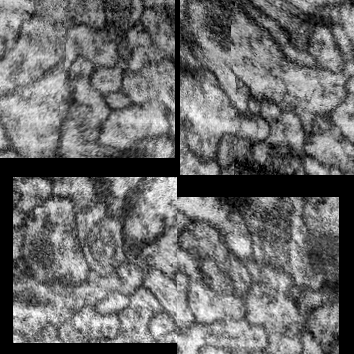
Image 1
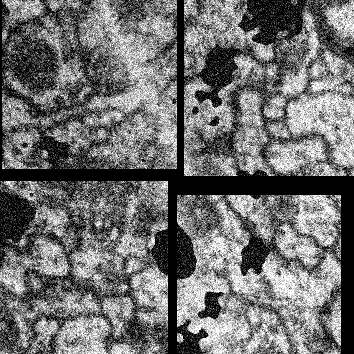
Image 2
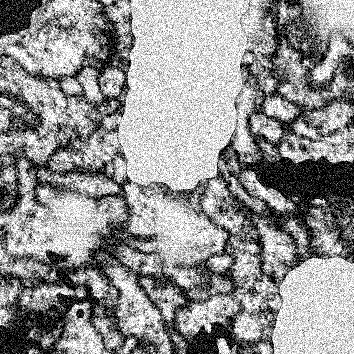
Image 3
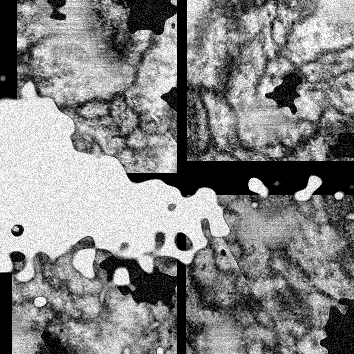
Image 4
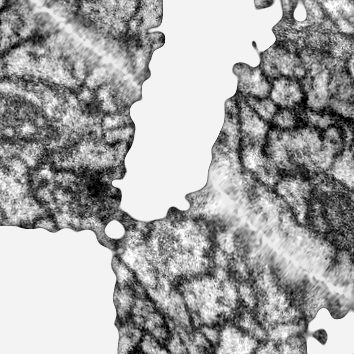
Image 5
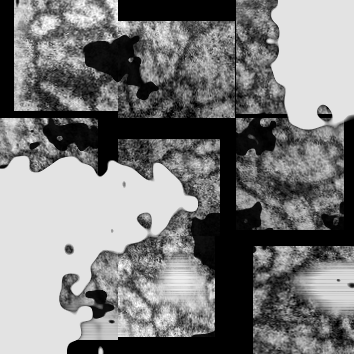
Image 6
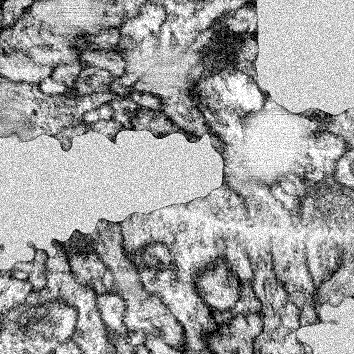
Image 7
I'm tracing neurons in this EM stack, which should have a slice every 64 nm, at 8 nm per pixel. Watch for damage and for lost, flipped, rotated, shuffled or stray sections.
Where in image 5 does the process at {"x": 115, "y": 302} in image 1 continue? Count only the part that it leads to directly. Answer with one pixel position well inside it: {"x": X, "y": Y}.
{"x": 120, "y": 134}

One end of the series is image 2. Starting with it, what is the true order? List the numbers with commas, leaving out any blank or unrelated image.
2, 1, 6, 5, 7, 3, 4

